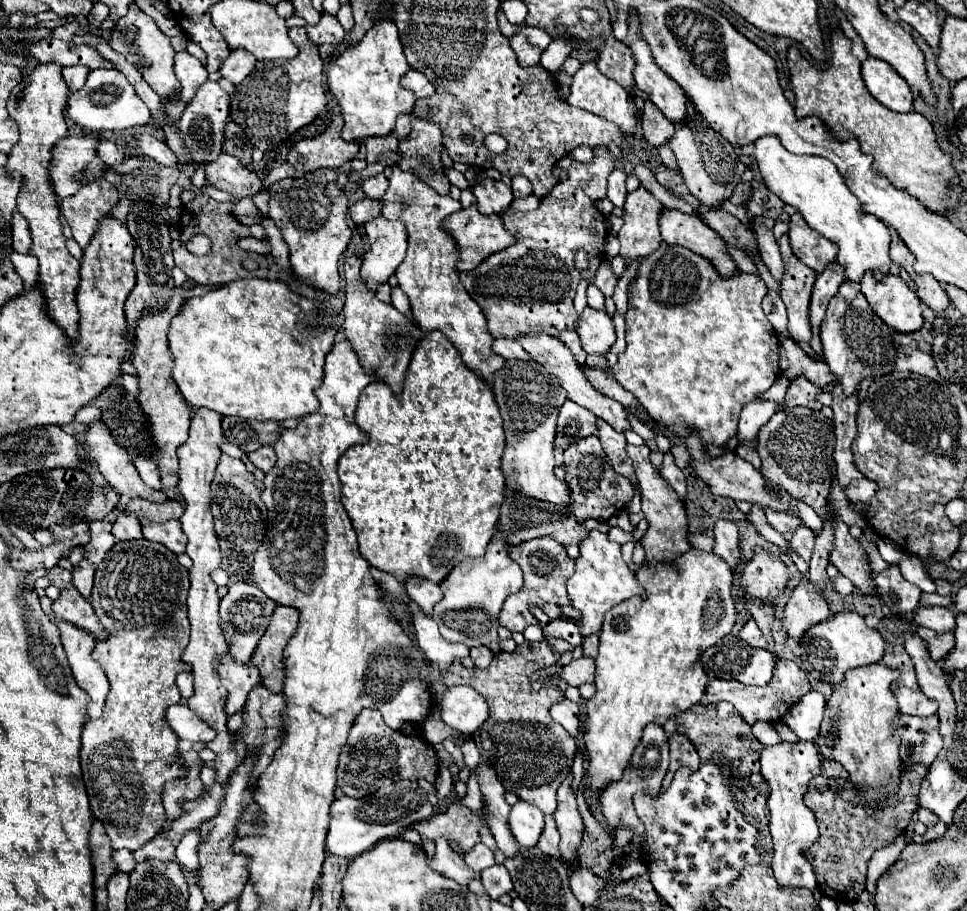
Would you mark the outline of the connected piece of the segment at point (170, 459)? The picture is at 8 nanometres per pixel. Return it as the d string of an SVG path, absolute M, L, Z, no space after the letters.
M188 280L182 286L174 286L172 288L172 298L164 308L146 308L144 316L138 320L136 326L136 350L132 352L130 360L138 370L138 380L140 380L140 406L144 408L144 412L150 418L152 424L152 438L156 440L158 452L156 452L156 464L160 468L160 476L162 476L162 484L166 488L176 488L178 486L178 456L176 456L176 448L180 444L184 444L184 440L188 438L188 428L190 428L190 418L192 418L192 408L190 404L184 400L182 392L178 390L178 386L174 384L172 378L172 352L168 346L168 328L172 318L180 312L180 308L184 306L186 298L184 294L194 288L196 282Z

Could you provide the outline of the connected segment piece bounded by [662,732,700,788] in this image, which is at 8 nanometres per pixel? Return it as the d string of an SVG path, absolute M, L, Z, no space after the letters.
M674 732L670 738L670 768L662 782L662 788L668 788L674 772L680 764L688 764L690 768L696 768L696 764L700 764L700 756L698 756L694 744L688 742L688 738L684 738L680 732Z

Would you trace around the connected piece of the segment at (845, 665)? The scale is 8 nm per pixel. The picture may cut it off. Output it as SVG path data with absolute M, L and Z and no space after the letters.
M840 612L838 616L826 620L824 624L810 628L800 642L802 650L802 668L816 680L838 684L844 680L844 674L852 668L878 664L884 656L884 640L878 630L866 626L864 618L856 612Z

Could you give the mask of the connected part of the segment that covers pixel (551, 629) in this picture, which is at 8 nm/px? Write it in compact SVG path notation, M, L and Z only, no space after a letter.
M532 608L532 614L540 620L540 628L544 630L546 636L564 638L564 640L568 640L574 648L582 646L584 636L580 634L580 628L582 628L580 620L550 620L550 622L546 622L548 616L546 616L542 610L538 610L538 608Z

